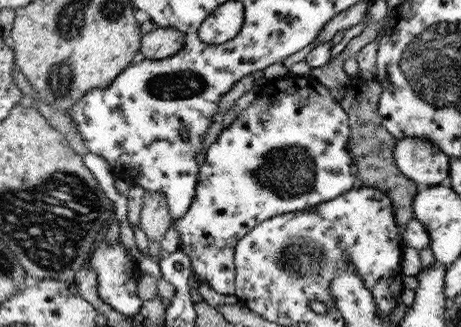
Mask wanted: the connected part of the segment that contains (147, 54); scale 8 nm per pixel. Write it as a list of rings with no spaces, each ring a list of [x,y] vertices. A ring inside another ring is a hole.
[[[155,26],[146,35],[141,36],[140,51],[134,55],[132,63],[144,59],[162,60],[176,54],[182,49],[186,38],[176,28],[160,28]]]

